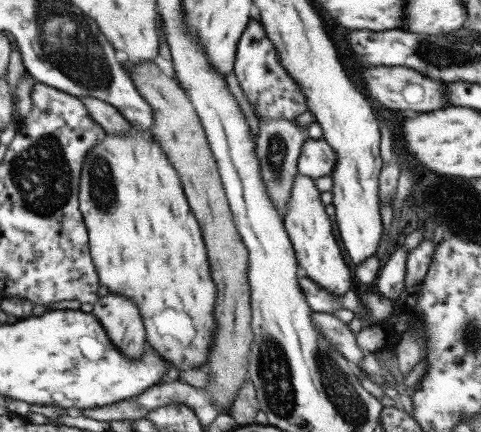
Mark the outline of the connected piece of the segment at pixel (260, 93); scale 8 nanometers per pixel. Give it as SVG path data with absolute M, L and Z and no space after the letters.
M259 16L252 18L239 41L234 73L255 115L264 116L266 120L294 120L309 110L304 92L280 61L276 46Z

